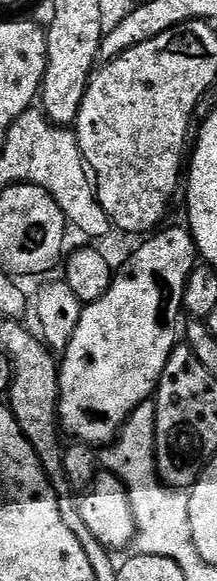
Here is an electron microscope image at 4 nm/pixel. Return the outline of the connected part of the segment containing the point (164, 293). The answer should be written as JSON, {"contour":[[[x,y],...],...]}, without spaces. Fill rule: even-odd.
{"contour":[[[181,227],[182,228],[170,228],[167,232],[159,231],[157,234],[143,239],[146,241],[127,258],[126,265],[124,265],[122,269],[118,268],[117,271],[113,273],[113,280],[111,285],[108,286],[107,292],[103,294],[98,301],[92,301],[83,307],[82,313],[80,314],[80,322],[76,326],[76,334],[72,334],[72,342],[68,342],[68,346],[61,353],[60,363],[58,364],[59,392],[57,423],[60,425],[63,433],[71,432],[71,434],[74,435],[71,437],[73,437],[75,441],[91,446],[109,445],[111,441],[117,437],[118,433],[122,431],[127,421],[133,417],[135,408],[147,403],[158,391],[158,383],[162,381],[164,366],[168,362],[168,358],[174,353],[174,349],[180,340],[178,312],[180,316],[180,313],[183,311],[182,295],[186,289],[186,283],[188,282],[191,272],[194,271],[200,260],[198,248],[194,244],[194,239],[192,238],[189,227]]]}

